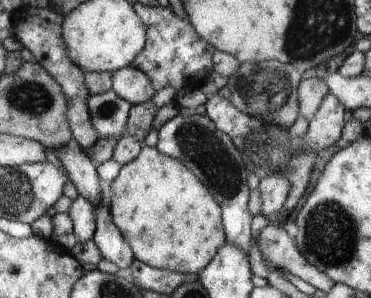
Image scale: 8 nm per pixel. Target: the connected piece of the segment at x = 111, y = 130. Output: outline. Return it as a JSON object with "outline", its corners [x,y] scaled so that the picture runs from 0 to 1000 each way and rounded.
{"outline":[[[302,299],[243,322],[248,416],[272,463],[329,456],[340,443],[350,362],[356,352]]]}

